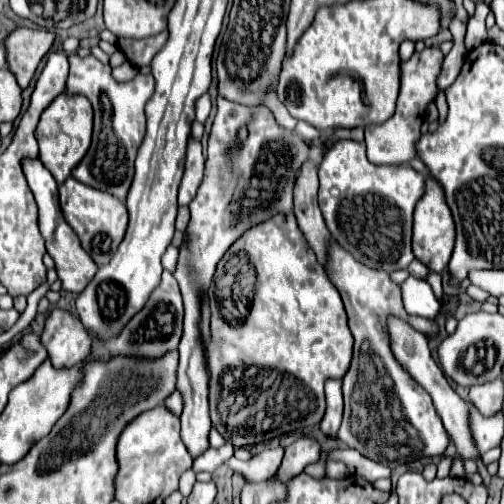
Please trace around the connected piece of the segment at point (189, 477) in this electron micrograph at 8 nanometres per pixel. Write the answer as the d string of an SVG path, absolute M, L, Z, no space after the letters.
M186 471L186 473L180 477L180 493L182 493L184 497L188 497L190 491L192 491L192 487L194 487L194 483L196 483L194 473L192 473L192 471Z

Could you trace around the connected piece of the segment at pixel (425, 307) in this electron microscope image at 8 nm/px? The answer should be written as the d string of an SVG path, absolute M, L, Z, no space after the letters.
M414 277L406 279L402 285L402 299L404 299L404 309L410 315L420 315L426 319L436 319L440 313L440 301L434 297L432 289L424 281L418 281Z

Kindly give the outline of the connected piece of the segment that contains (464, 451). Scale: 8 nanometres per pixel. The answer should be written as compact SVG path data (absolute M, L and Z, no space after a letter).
M390 319L388 321L388 329L390 329L390 343L392 343L394 357L432 395L434 407L436 407L436 411L438 411L438 415L440 415L446 431L452 435L452 439L456 443L457 454L463 459L477 458L477 455L480 454L476 451L473 439L470 437L470 429L468 429L468 405L464 403L464 399L460 399L456 395L456 391L450 387L450 383L446 381L446 377L442 375L442 369L436 365L436 361L430 355L428 341L424 339L424 335L420 335L408 323L402 323L398 319Z

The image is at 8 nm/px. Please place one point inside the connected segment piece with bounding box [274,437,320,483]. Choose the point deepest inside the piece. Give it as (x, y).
(304, 451)

